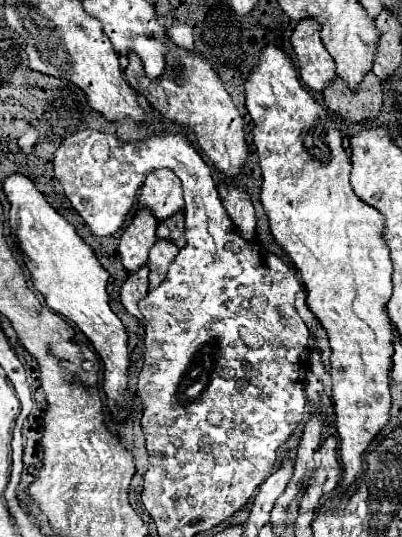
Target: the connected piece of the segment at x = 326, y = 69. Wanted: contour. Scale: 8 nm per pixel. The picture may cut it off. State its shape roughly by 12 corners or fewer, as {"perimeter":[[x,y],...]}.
{"perimeter":[[315,18],[299,20],[291,44],[301,80],[321,92],[335,62]]}

